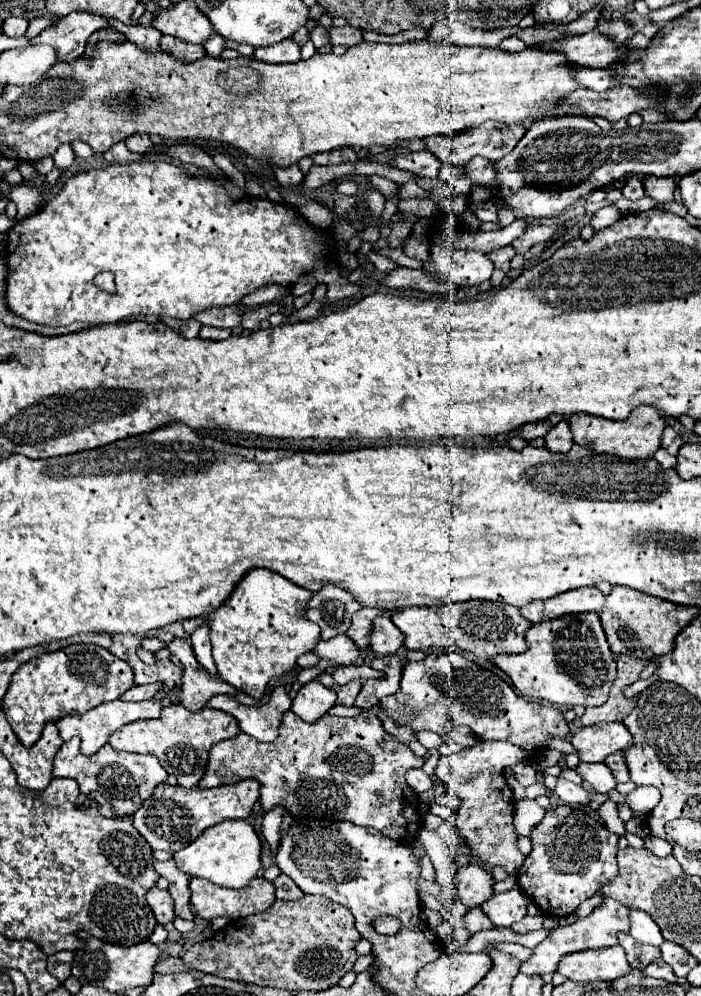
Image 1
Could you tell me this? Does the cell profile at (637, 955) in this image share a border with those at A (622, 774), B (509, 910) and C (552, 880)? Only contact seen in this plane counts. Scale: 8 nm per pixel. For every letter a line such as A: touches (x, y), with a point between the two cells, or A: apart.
A: apart
B: apart
C: apart

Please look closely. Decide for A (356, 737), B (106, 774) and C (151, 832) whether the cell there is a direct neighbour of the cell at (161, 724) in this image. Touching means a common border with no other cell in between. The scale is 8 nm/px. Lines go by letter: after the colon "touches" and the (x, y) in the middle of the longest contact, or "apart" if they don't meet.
A: touches (209, 752)
B: touches (140, 753)
C: touches (187, 787)

